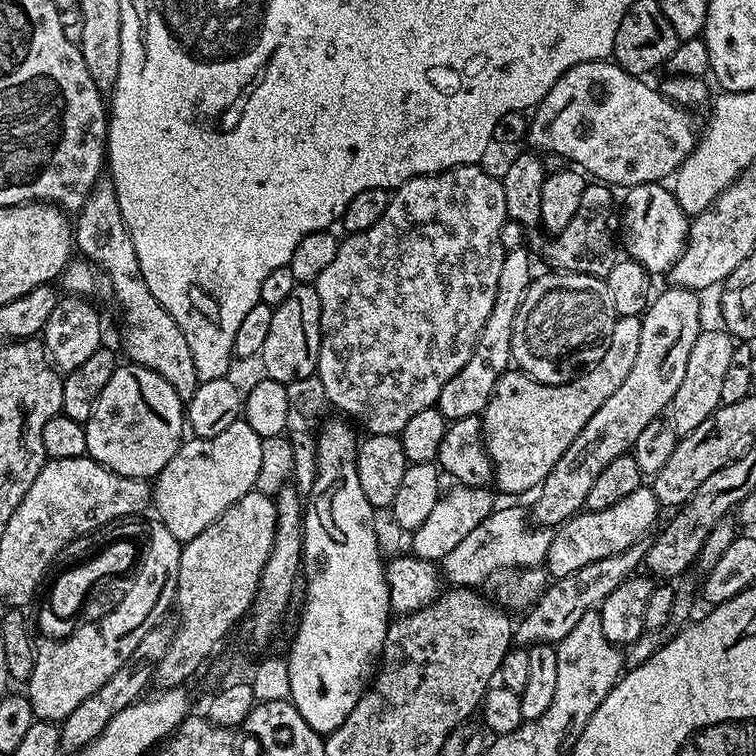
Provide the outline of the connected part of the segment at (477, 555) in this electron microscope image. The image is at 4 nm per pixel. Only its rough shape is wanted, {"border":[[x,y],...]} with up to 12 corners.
{"border":[[498,510],[438,568],[449,585],[543,565],[551,527]]}

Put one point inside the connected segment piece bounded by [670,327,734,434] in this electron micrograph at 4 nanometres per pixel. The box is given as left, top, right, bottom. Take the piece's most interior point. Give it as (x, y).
(701, 390)

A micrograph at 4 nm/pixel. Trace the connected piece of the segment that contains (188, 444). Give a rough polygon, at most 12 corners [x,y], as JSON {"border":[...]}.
{"border":[[242,418],[188,438],[151,481],[189,544],[253,491],[262,438]]}

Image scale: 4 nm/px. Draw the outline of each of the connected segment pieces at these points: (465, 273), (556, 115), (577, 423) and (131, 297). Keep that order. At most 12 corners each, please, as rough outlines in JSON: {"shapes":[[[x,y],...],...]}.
{"shapes":[[[480,164],[415,176],[314,282],[316,375],[397,435],[470,358],[506,243]],[[611,59],[566,70],[527,143],[617,189],[667,181],[689,109]],[[617,316],[593,368],[555,396],[519,370],[482,413],[501,492],[539,489],[638,355]],[[112,181],[74,220],[108,275],[129,361],[187,402],[200,383],[178,322],[150,294]]]}

